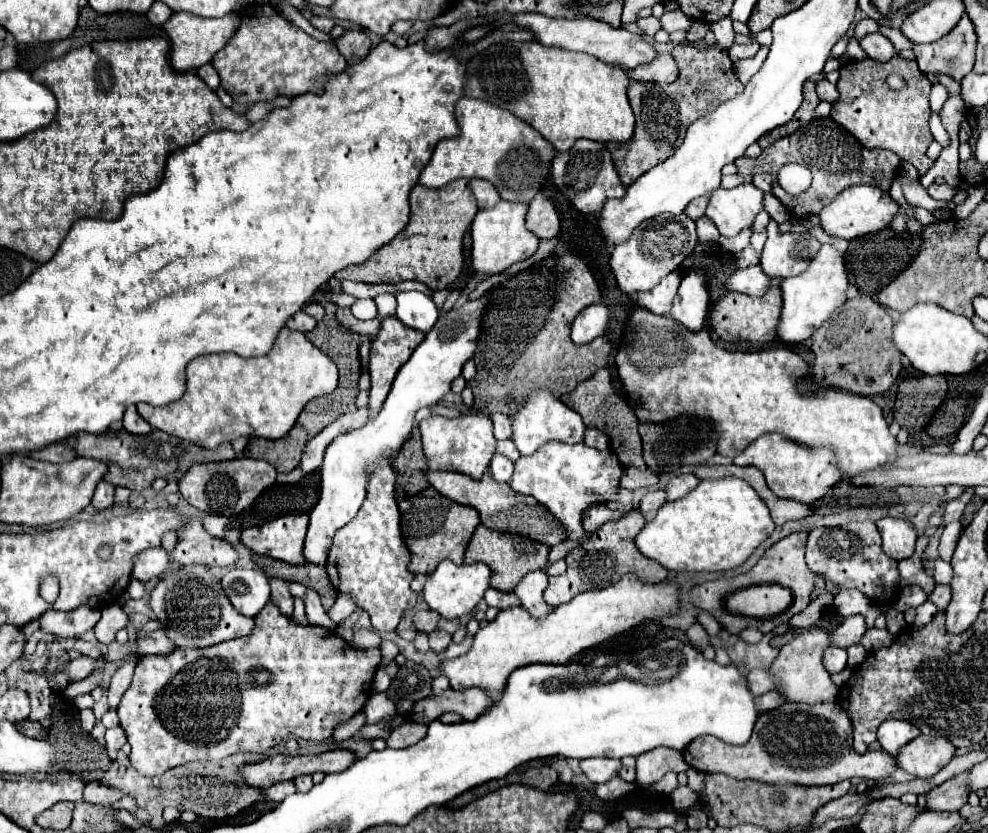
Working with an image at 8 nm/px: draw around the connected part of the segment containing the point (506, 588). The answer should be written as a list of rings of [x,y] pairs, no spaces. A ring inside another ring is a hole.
[[[480,524],[466,548],[466,558],[464,562],[484,562],[492,570],[490,586],[500,590],[500,592],[512,592],[516,584],[522,580],[524,574],[532,570],[542,570],[548,564],[548,548],[544,544],[538,544],[530,538],[518,536],[518,534],[508,534],[508,532],[498,532],[490,530],[484,524]]]

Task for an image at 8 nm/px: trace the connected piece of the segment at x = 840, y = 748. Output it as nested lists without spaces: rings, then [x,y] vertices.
[[[784,702],[778,708],[760,714],[750,742],[742,746],[726,744],[714,736],[700,736],[684,748],[684,760],[700,772],[722,772],[738,780],[762,780],[770,784],[790,782],[800,786],[838,784],[848,778],[886,780],[898,768],[896,758],[882,748],[858,754],[852,748],[852,722],[836,704],[798,704]]]

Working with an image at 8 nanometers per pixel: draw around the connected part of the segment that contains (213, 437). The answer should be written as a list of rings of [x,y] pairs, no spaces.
[[[288,328],[280,330],[274,348],[266,356],[242,358],[238,354],[206,354],[194,358],[188,364],[186,376],[188,376],[186,378],[188,388],[180,400],[170,402],[166,406],[138,404],[138,412],[152,428],[158,428],[180,440],[188,440],[202,448],[214,448],[220,446],[222,442],[232,442],[240,436],[268,438],[268,440],[284,438],[294,426],[302,408],[312,398],[330,394],[338,386],[336,364],[326,354],[322,354],[316,346],[312,346],[302,332],[292,332]]]

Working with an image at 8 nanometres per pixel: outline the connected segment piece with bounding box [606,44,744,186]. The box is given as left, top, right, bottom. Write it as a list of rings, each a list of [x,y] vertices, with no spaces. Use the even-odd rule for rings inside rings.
[[[690,44],[678,45],[672,50],[671,55],[679,68],[676,81],[671,84],[659,85],[660,88],[658,88],[656,84],[630,80],[628,98],[630,98],[632,110],[636,114],[634,136],[624,144],[610,142],[606,146],[624,186],[630,186],[636,178],[646,174],[650,168],[668,160],[682,144],[686,128],[694,120],[698,120],[704,112],[720,106],[722,102],[732,100],[734,96],[738,96],[744,90],[744,86],[740,84],[740,80],[734,74],[728,52],[720,50],[718,46],[712,46],[704,52],[700,52],[700,50],[692,48]]]

